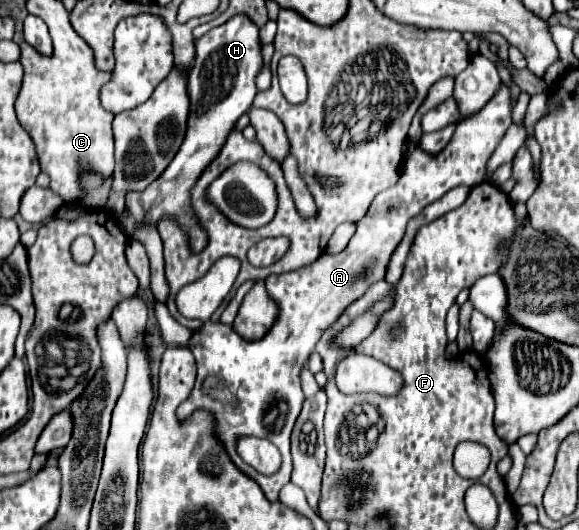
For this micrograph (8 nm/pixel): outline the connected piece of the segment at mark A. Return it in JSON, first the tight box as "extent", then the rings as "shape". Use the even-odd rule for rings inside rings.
{"extent":[177,86,511,502],"shape":[[[503,86],[483,110],[457,124],[451,142],[439,156],[429,155],[416,146],[407,158],[405,174],[393,188],[375,196],[369,212],[357,222],[357,232],[343,252],[335,256],[323,254],[309,266],[289,274],[269,276],[265,280],[269,294],[279,302],[279,318],[265,338],[247,342],[239,338],[233,326],[211,320],[191,334],[187,348],[197,360],[197,382],[191,396],[179,404],[177,418],[185,420],[199,408],[209,410],[217,420],[219,438],[223,440],[229,458],[263,488],[271,502],[279,502],[279,490],[291,480],[289,436],[305,400],[299,372],[315,350],[317,340],[351,302],[363,296],[369,284],[385,278],[389,258],[401,242],[407,222],[419,214],[423,206],[439,200],[447,190],[459,184],[473,188],[485,182],[483,170],[487,168],[487,158],[491,158],[509,126],[511,98],[509,90]],[[241,436],[271,440],[283,456],[281,468],[275,474],[265,476],[247,466],[235,450],[235,442]]]}

